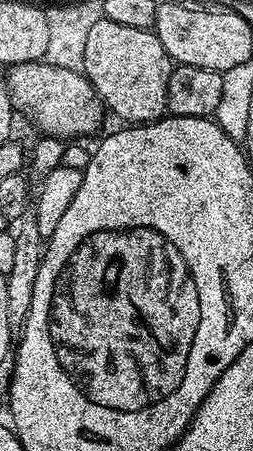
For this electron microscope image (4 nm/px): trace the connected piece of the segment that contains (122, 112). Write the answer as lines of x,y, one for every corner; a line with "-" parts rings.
106,16
89,28
81,72
92,83
103,106
122,120
119,122
144,125
166,113
171,68
168,51
164,51
164,43
153,28
126,27

